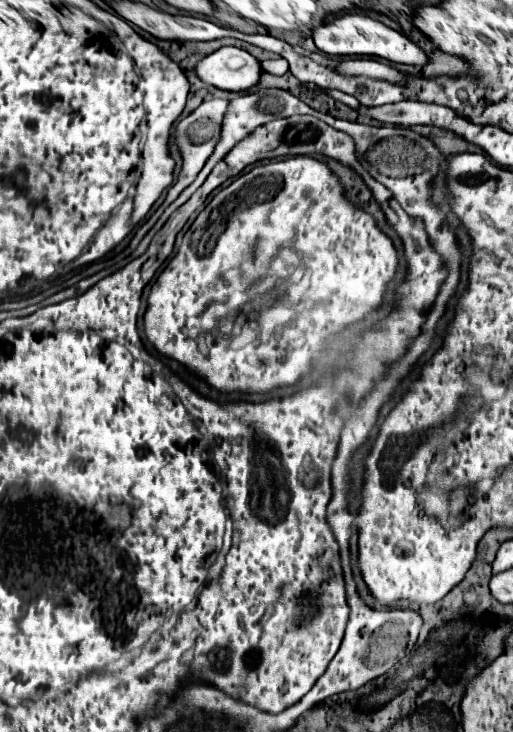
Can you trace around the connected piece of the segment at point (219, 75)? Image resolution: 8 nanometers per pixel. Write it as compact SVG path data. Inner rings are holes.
M220 48L198 62L196 74L200 80L230 92L246 92L260 84L262 64L252 54L240 48Z

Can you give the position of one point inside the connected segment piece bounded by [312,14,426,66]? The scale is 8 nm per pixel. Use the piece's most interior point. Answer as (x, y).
(352, 34)

